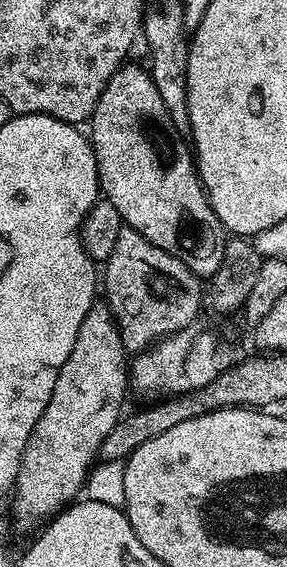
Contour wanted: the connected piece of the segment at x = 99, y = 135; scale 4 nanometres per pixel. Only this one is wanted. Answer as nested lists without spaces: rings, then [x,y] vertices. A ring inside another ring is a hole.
[[[133,63],[122,64],[107,82],[91,117],[91,143],[97,159],[97,183],[104,199],[115,206],[115,210],[119,210],[122,221],[128,227],[143,234],[143,238],[159,246],[159,250],[167,250],[167,254],[179,258],[179,262],[186,264],[198,278],[210,278],[223,262],[227,241],[225,227],[209,205],[205,187],[197,174],[194,153],[186,137],[175,126],[167,106],[163,106],[163,98],[159,98],[159,90],[155,90],[148,67],[141,65],[140,68]]]

